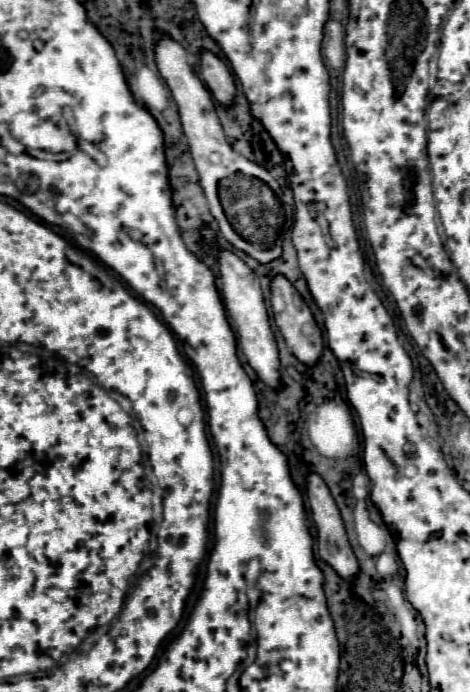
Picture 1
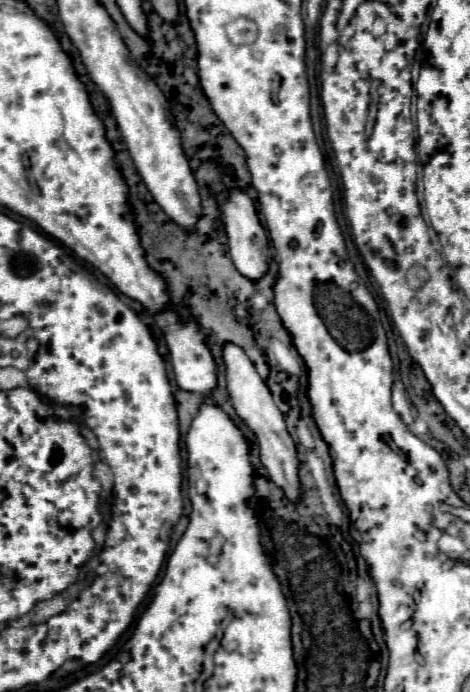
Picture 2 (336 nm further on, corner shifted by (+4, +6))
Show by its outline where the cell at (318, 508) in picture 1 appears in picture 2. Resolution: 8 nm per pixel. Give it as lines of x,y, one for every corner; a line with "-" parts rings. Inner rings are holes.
226,342
222,346
222,360
226,366
226,390
228,390
230,402
236,410
236,414
240,416
240,420
254,432
254,436
258,440
262,466
268,470
272,482
276,482
284,490
286,498
290,502
298,502
300,500
300,484
298,484
296,444
286,430
282,412
274,404
270,390
266,388
266,384
262,382
262,378
258,376
256,368
254,368
254,364
248,360
248,356
244,354
244,350
240,346

